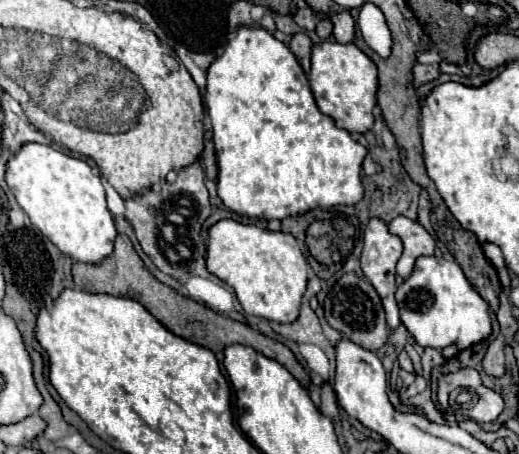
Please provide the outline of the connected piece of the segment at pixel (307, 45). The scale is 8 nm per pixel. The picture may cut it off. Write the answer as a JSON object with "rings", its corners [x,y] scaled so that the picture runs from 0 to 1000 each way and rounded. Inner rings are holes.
{"rings":[[[588,70],[565,75],[565,84],[557,93],[557,106],[568,119],[568,128],[576,132],[576,141],[584,145],[584,154],[595,159],[595,145],[599,145],[599,84]]]}

